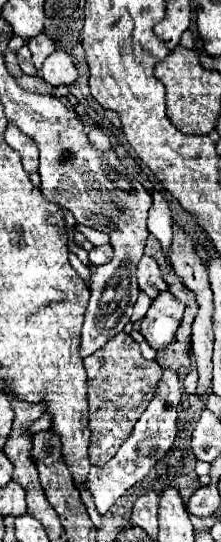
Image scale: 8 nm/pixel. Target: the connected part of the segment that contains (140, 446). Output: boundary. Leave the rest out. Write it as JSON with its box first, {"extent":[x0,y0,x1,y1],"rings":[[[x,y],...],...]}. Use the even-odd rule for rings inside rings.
{"extent":[86,369,184,515],"rings":[[[164,369],[164,375],[156,387],[156,395],[150,401],[150,405],[146,407],[146,411],[142,413],[142,417],[138,419],[138,423],[134,425],[132,435],[124,441],[124,445],[118,449],[118,453],[104,467],[92,467],[86,487],[90,489],[92,497],[94,497],[98,513],[104,515],[114,505],[114,501],[120,495],[124,495],[126,489],[130,489],[134,483],[144,479],[146,473],[156,465],[156,461],[160,461],[168,453],[168,449],[172,447],[172,443],[176,439],[176,431],[178,431],[176,415],[178,415],[178,407],[182,401],[182,393],[184,393],[184,387],[182,387],[180,375],[176,371]]]}

